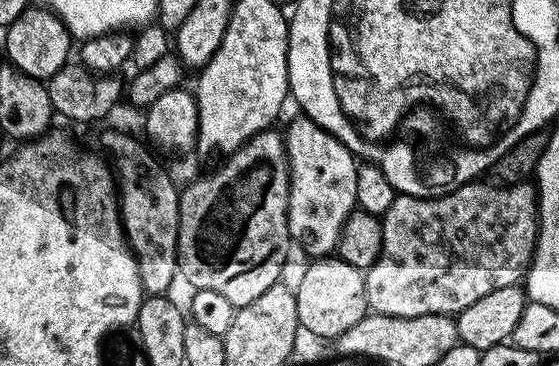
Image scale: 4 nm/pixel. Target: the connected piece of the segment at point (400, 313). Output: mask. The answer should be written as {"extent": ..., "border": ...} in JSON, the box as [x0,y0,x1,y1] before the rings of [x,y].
{"extent":[363,179,540,317],"border":[[[477,179],[466,185],[458,185],[450,193],[444,193],[441,197],[410,197],[398,195],[394,203],[382,214],[380,226],[382,227],[382,251],[375,263],[369,269],[363,270],[366,283],[366,299],[371,312],[390,315],[391,317],[417,317],[418,315],[438,315],[446,313],[455,315],[460,313],[470,303],[482,299],[482,295],[490,295],[490,291],[498,291],[498,287],[510,287],[520,285],[525,280],[528,266],[532,263],[532,257],[536,254],[536,237],[540,233],[540,206],[535,184],[523,185],[497,185],[487,180]]]}

